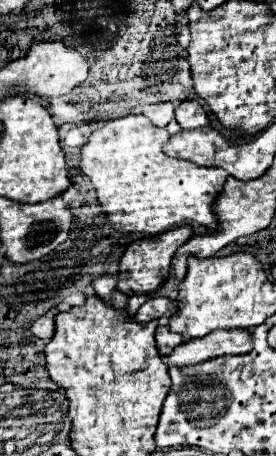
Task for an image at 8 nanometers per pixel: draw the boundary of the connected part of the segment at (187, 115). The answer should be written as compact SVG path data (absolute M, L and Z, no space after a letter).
M186 100L176 108L176 122L182 128L200 128L208 124L208 116L198 102Z

